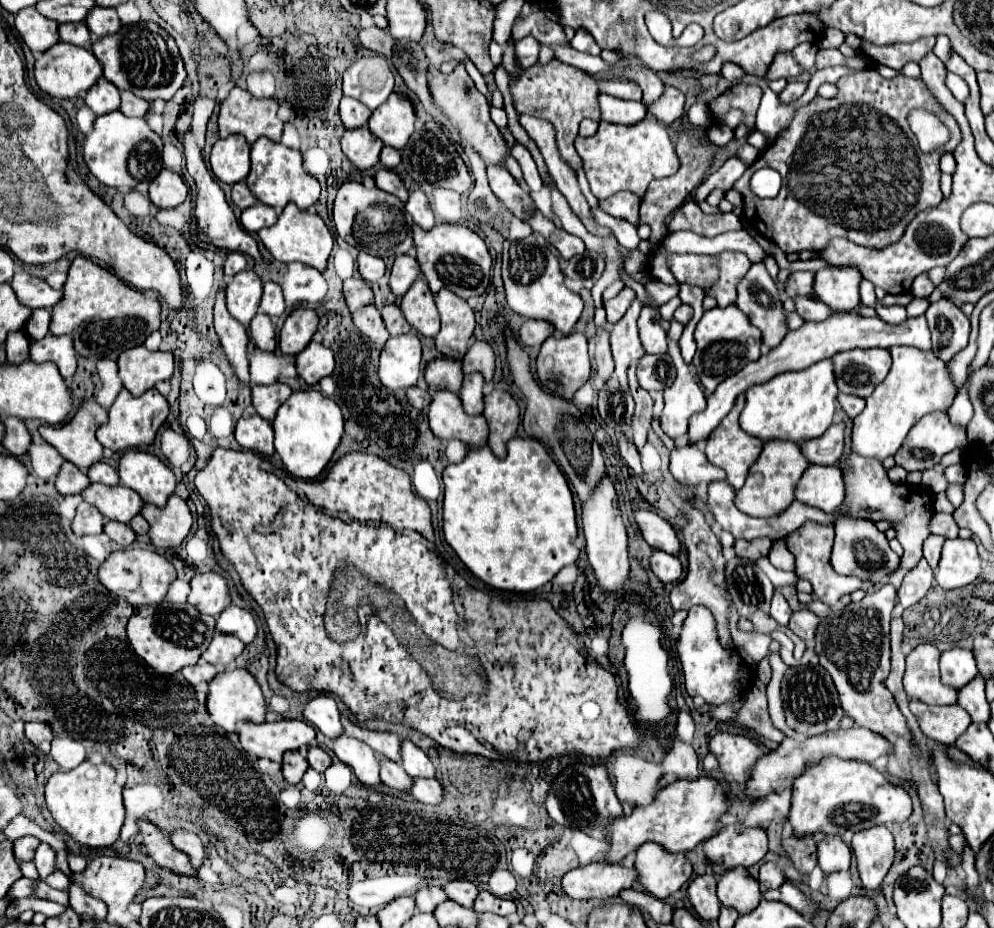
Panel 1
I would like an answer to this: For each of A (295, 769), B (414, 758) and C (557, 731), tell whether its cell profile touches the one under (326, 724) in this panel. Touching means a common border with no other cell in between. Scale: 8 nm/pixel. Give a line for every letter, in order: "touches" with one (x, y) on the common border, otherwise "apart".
A: apart
B: apart
C: touches (323, 692)

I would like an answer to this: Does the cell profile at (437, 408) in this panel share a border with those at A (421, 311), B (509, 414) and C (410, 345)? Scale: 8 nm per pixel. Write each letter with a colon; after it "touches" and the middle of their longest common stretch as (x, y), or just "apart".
A: apart
B: touches (487, 427)
C: apart

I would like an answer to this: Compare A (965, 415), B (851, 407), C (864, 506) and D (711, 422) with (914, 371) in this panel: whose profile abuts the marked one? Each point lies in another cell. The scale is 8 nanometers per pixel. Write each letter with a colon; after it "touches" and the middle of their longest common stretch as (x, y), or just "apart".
A: touches (952, 403)
B: touches (861, 410)
C: touches (866, 456)
D: touches (911, 346)

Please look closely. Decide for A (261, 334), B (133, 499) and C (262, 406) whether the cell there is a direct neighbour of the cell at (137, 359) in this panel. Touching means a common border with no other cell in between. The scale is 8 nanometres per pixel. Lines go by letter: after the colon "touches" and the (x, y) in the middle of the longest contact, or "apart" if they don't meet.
A: apart
B: apart
C: apart

